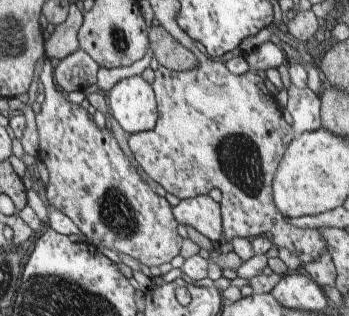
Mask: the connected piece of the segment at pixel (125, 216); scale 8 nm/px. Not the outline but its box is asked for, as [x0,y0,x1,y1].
[35,57,184,267]

